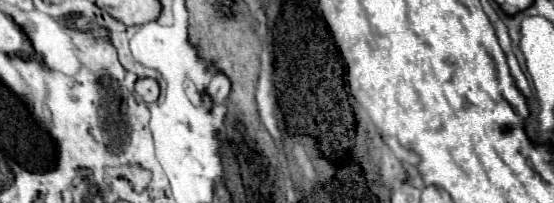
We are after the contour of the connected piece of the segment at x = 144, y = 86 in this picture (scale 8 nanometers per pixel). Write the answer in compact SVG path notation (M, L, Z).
M140 78L134 88L136 96L144 102L154 102L160 96L160 84L154 78Z

